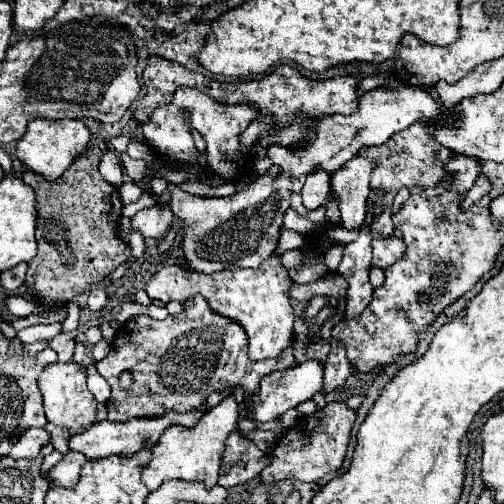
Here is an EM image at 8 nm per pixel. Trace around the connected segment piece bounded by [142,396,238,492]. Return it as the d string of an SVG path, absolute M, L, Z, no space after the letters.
M232 396L222 400L218 406L210 408L202 420L194 428L170 426L160 436L158 446L152 450L150 462L142 470L142 482L154 492L166 480L188 480L188 482L204 482L206 488L216 486L218 470L222 464L222 450L228 434L238 430L238 404Z

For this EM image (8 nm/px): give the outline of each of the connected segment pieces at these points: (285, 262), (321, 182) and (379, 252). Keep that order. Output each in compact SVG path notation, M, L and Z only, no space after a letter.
M288 251L281 257L282 266L286 268L298 268L302 264L302 252L300 251Z
M324 170L312 172L312 174L308 176L302 192L300 192L304 208L306 208L306 210L316 210L316 208L320 208L320 206L326 202L326 198L330 196L330 192L332 192L332 188L330 188L330 178L328 178L328 174L326 174Z
M396 236L374 240L372 242L372 248L374 248L372 266L378 266L378 268L386 268L386 266L394 264L396 260L402 258L406 250L403 240L396 238Z

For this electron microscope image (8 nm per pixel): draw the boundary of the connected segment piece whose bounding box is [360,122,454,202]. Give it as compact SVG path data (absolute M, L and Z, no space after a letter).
M416 122L416 124L408 126L406 130L394 134L386 144L366 148L360 152L360 156L368 156L368 158L376 160L376 168L374 168L372 180L370 180L370 190L372 192L382 190L386 194L382 198L382 202L392 202L394 196L398 194L398 190L404 186L406 188L412 188L412 186L430 188L442 180L444 182L448 180L448 172L442 166L446 164L446 160L450 160L454 156L454 152L446 150L442 144L434 142L434 138L428 132L430 132L428 122Z

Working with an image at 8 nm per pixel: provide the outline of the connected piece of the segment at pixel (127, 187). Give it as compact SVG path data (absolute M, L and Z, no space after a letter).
M124 182L118 190L120 190L120 198L124 204L132 204L142 196L142 188L136 182Z

